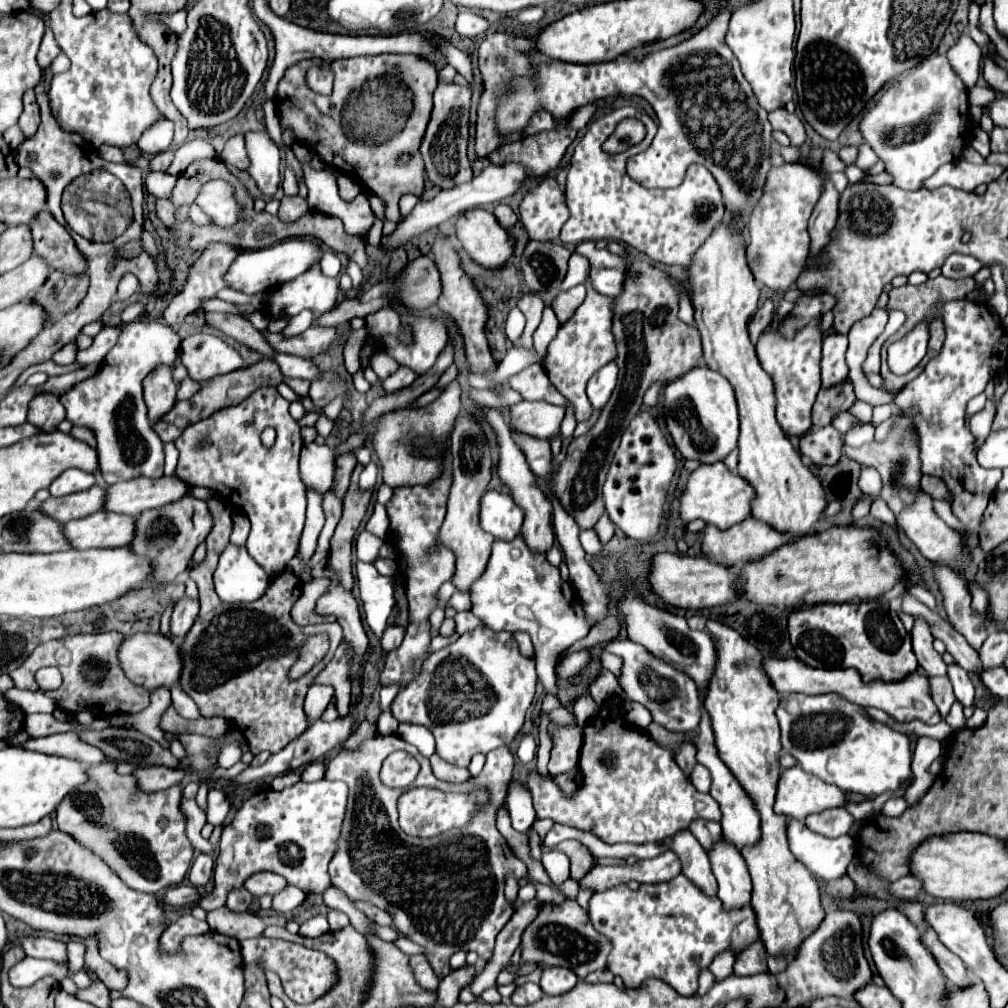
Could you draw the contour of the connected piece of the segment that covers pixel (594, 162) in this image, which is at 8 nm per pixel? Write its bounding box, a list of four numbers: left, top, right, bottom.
[560,107,724,267]

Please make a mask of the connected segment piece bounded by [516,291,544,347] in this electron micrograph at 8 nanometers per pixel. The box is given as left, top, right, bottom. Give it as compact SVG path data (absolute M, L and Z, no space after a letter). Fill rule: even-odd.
M524 291L520 301L518 301L518 309L524 313L526 317L526 329L524 329L524 335L522 339L516 343L516 345L522 345L522 347L532 347L532 333L536 331L536 327L540 325L540 319L542 319L542 309L544 309L544 301L538 293L534 291Z

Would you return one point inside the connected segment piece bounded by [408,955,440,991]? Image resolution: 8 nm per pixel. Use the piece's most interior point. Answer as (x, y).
(425, 977)

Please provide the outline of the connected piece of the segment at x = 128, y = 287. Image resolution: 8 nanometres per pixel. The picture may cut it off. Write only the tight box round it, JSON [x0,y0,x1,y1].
[116,275,138,301]

